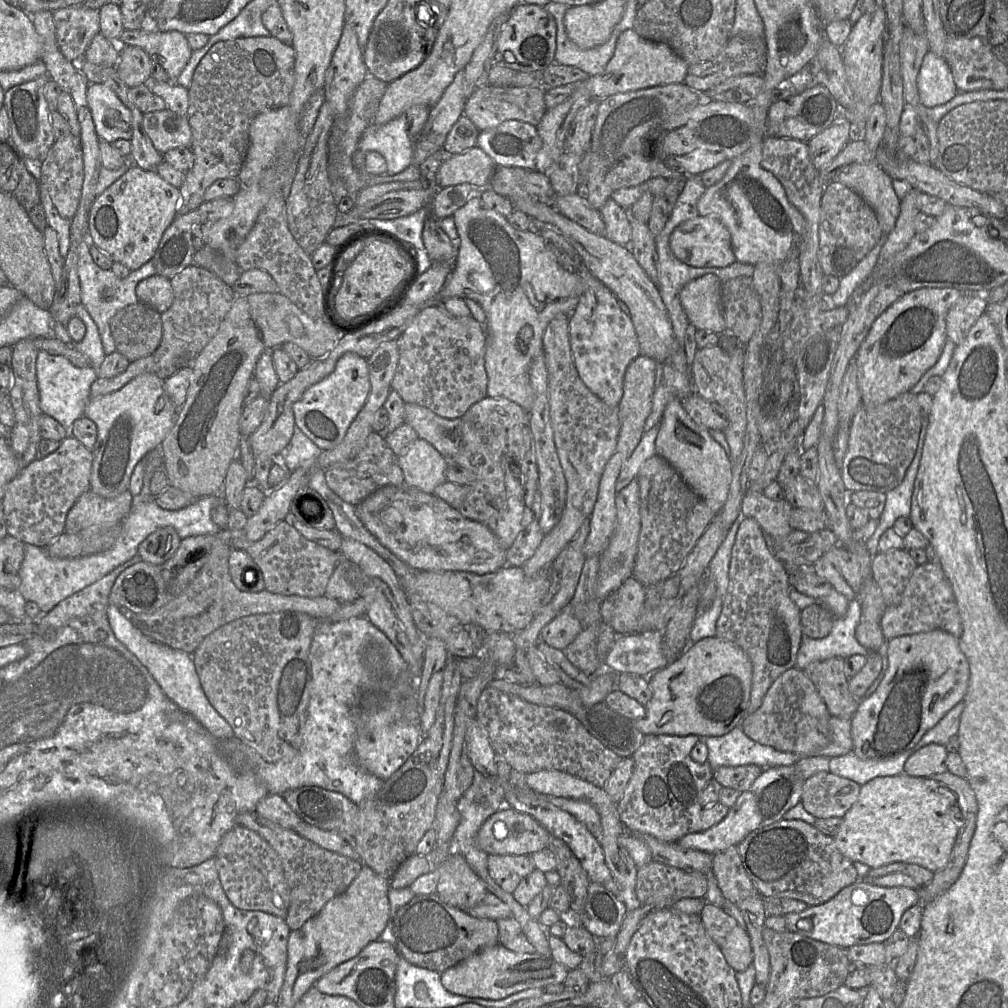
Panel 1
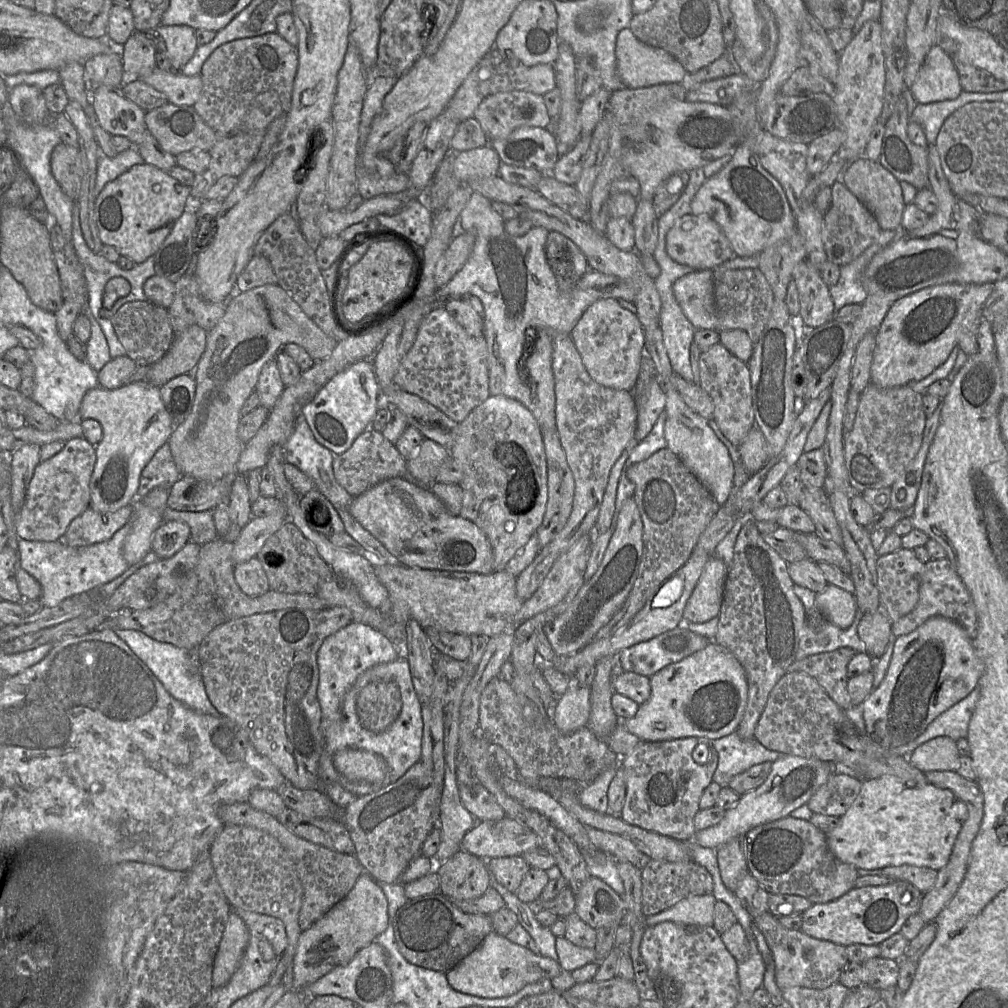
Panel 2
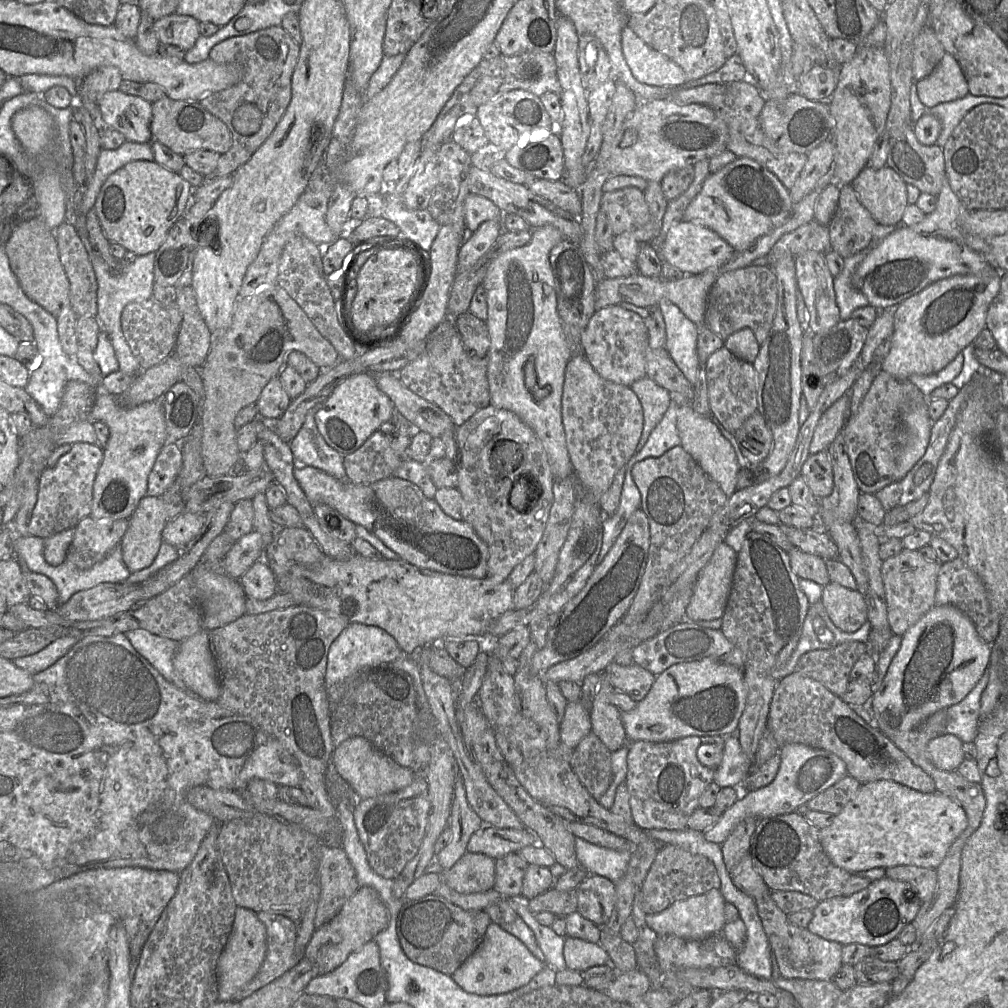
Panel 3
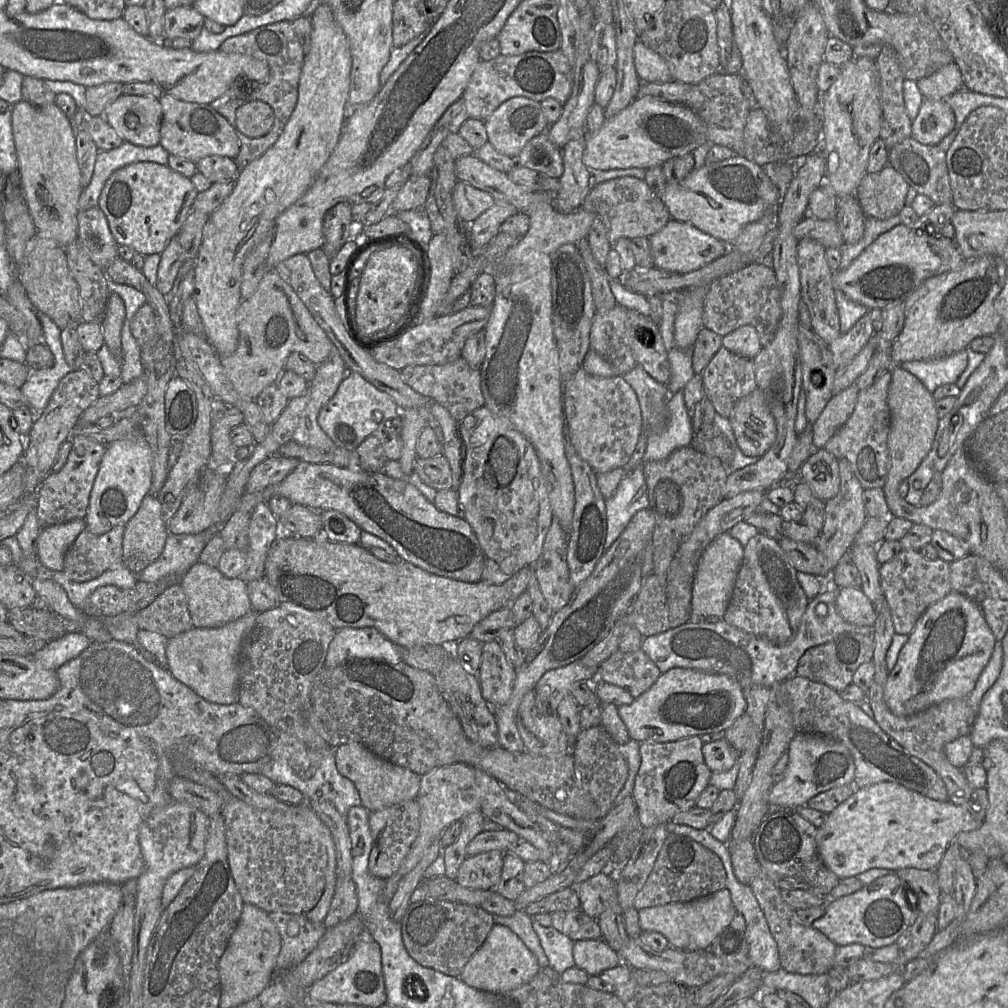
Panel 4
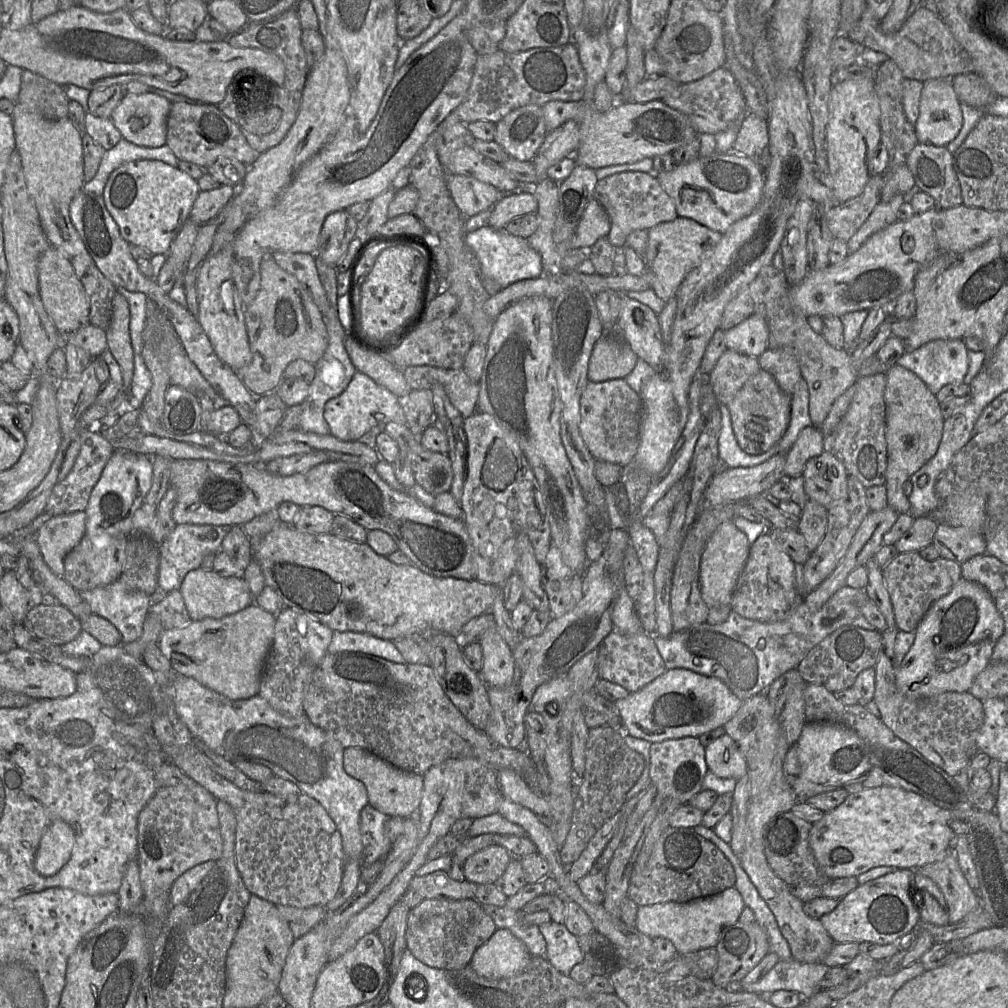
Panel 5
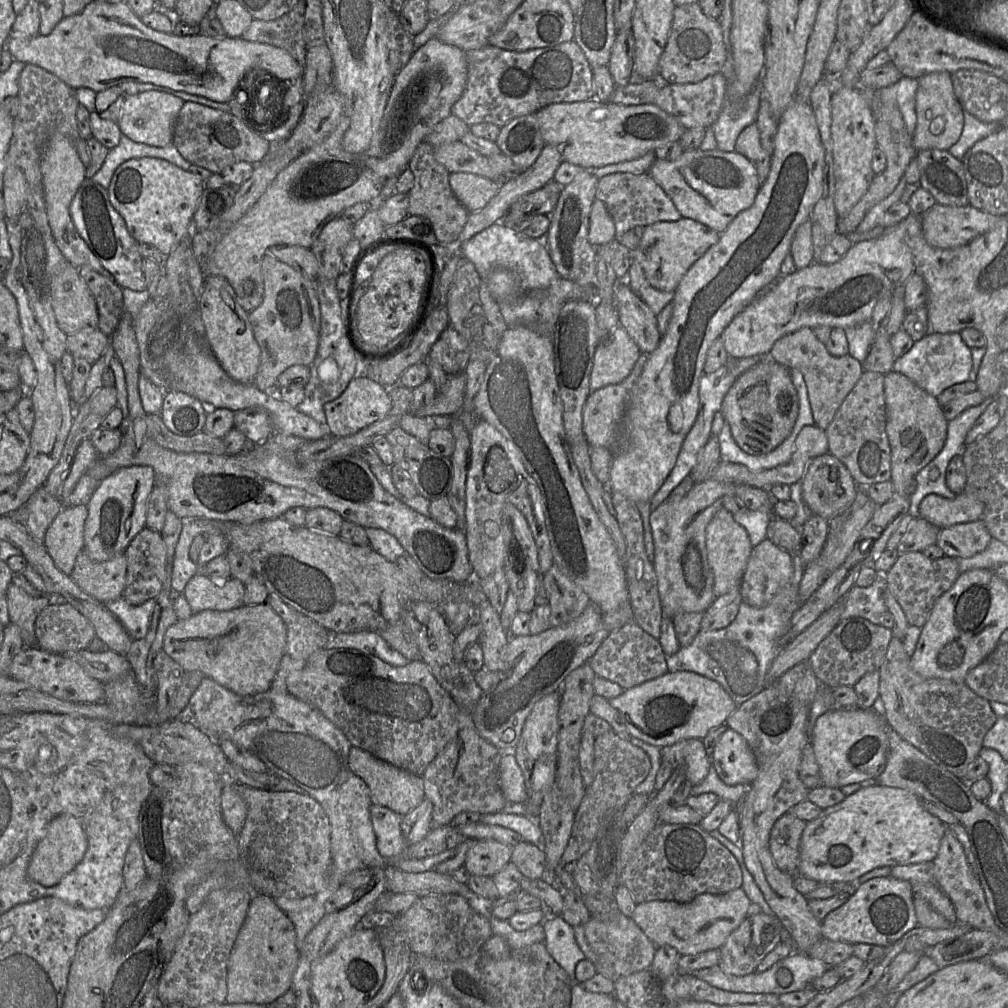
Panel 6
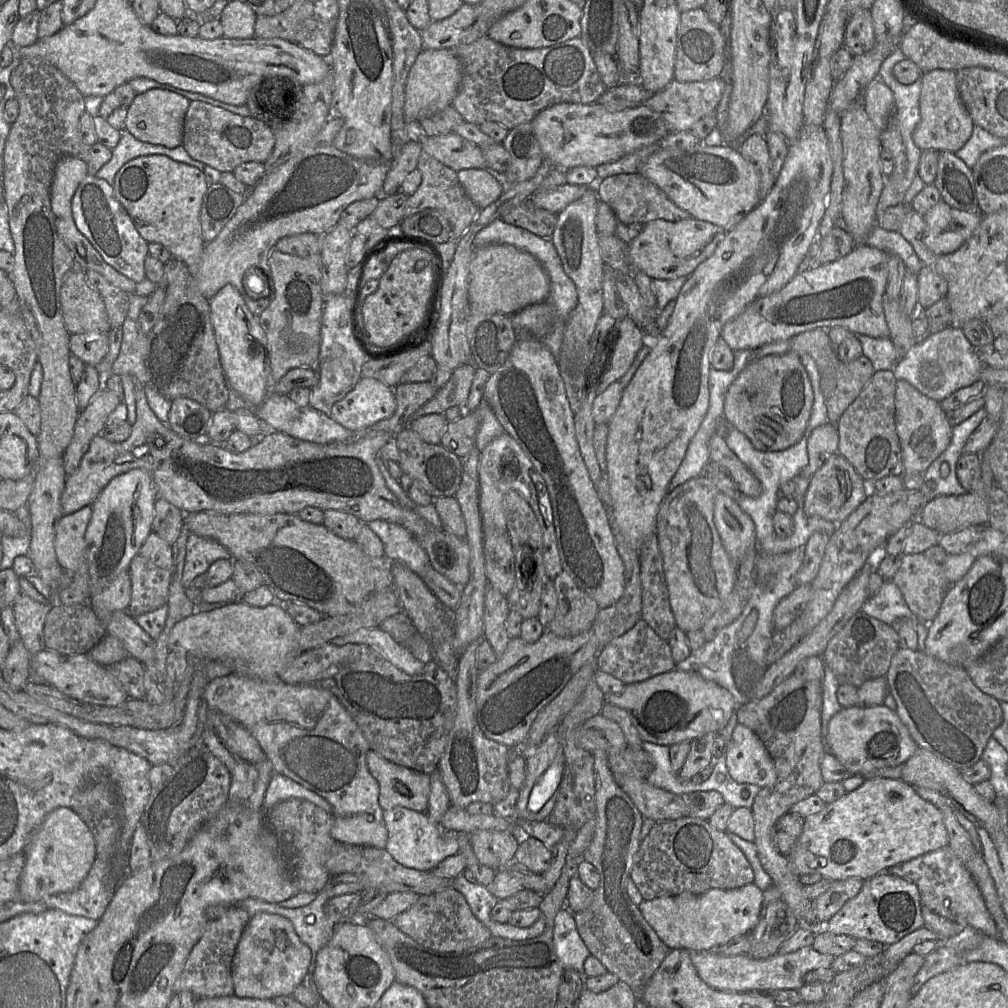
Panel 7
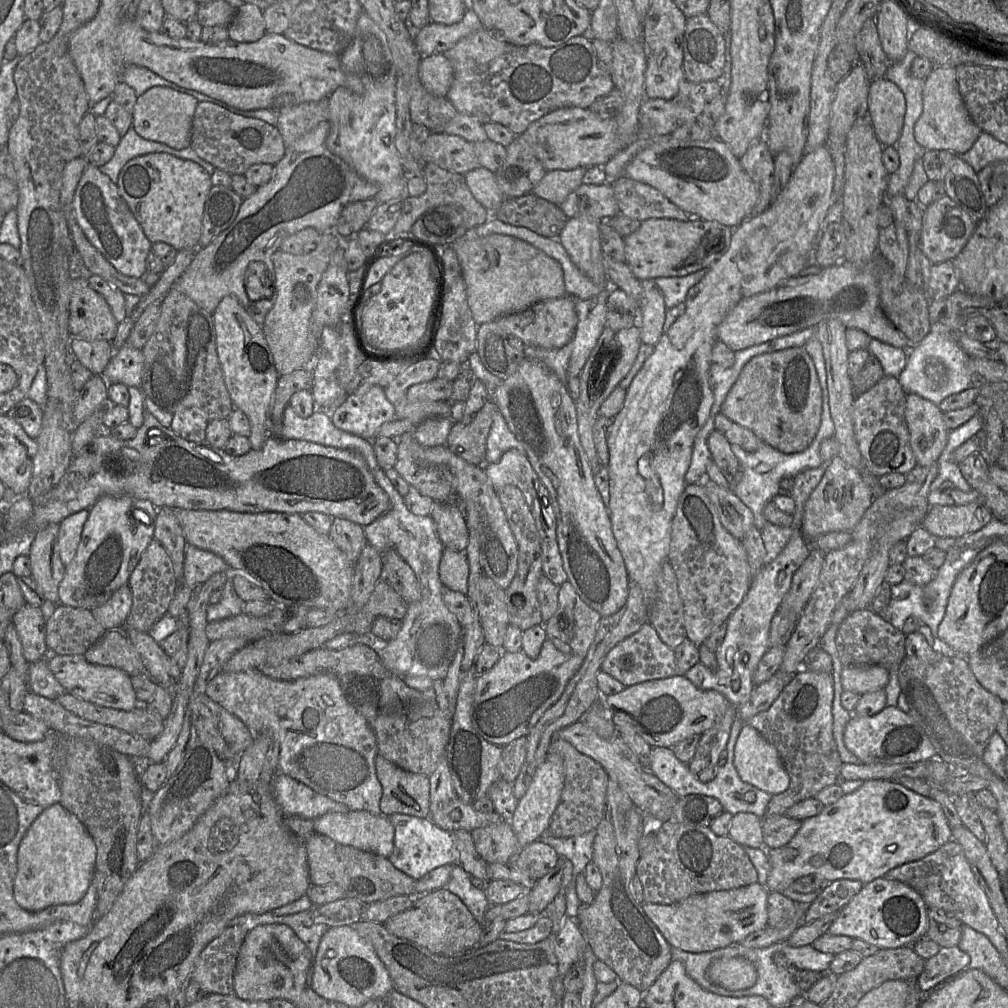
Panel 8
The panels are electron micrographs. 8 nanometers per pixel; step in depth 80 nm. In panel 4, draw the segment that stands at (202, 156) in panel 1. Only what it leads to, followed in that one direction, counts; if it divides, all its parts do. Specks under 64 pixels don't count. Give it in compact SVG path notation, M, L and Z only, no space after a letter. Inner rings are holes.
M280 21L229 37L218 50L249 55L266 61L269 66L267 81L251 79L246 84L232 87L210 103L214 110L227 119L239 138L240 150L234 160L241 168L264 154L283 132L297 104L299 80L306 53L291 21Z

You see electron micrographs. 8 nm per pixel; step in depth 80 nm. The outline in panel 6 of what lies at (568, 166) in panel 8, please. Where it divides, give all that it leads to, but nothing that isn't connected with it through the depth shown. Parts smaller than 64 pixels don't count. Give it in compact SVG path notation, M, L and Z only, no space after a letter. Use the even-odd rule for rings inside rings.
M596 99L549 104L536 112L545 144L556 146L562 160L591 170L638 158L669 142L679 141L684 128L653 103L621 105Z

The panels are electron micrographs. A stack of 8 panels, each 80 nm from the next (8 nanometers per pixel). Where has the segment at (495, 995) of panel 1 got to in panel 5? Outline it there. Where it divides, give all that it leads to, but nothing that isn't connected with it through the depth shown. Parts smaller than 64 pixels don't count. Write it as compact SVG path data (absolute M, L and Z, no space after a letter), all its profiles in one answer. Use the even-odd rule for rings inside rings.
M497 928L473 954L469 966L487 979L502 979L521 973L532 956L524 943L509 930Z

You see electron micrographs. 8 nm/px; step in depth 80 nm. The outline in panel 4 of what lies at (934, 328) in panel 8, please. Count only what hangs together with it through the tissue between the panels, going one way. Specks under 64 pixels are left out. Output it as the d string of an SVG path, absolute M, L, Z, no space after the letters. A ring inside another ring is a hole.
M963 349L947 357L908 361L899 366L917 377L933 393L940 386L956 383L967 367L967 360L967 353Z

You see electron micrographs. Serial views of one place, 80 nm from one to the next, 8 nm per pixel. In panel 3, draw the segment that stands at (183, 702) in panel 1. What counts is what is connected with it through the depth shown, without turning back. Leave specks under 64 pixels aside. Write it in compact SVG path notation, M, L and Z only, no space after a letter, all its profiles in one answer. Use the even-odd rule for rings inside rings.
M144 629L128 631L125 636L135 650L146 658L167 681L179 689L187 691L191 696L200 698L187 688L174 669L173 658L180 642L152 634Z

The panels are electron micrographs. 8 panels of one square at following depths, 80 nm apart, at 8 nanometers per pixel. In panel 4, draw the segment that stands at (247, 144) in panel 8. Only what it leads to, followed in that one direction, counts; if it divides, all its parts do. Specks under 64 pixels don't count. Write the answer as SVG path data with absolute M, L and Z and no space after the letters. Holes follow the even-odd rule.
M163 94L159 98L162 106L160 142L169 154L192 162L207 156L218 155L235 159L240 150L239 138L227 119L209 104L198 104Z

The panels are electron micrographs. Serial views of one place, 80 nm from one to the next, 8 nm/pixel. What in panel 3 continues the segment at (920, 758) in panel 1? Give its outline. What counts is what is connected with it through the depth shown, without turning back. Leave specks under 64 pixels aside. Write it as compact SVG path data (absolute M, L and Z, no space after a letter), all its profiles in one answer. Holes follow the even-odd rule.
M941 735L928 743L927 758L939 770L956 771L964 760L962 746L963 742L957 736Z

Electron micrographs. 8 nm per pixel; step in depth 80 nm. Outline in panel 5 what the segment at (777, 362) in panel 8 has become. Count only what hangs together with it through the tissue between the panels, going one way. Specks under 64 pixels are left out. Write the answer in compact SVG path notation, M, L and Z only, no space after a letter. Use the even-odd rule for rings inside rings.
M759 369L735 394L727 405L732 429L739 447L749 455L761 455L776 446L784 436L791 417L791 397L777 384L769 372Z

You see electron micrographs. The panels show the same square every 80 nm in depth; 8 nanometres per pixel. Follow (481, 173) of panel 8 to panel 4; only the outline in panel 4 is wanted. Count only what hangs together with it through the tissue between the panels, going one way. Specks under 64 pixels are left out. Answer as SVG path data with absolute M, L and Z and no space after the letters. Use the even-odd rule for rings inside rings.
M461 180L457 181L452 198L459 215L468 224L495 205L491 194Z

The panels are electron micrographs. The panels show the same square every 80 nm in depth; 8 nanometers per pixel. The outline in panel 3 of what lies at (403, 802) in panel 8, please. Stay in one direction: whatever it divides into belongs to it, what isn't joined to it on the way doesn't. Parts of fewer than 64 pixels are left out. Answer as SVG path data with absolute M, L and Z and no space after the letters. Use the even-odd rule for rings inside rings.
M351 737L334 747L331 762L339 776L353 790L357 800L399 791L409 786L416 774L398 765L392 758L374 748L368 740L362 737Z

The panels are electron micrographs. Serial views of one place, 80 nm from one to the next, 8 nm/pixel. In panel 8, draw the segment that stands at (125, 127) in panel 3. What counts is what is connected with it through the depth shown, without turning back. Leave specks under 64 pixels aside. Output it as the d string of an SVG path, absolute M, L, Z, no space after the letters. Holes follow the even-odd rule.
M155 86L137 97L132 112L132 128L142 138L182 150L190 147L192 120L198 100L172 88Z

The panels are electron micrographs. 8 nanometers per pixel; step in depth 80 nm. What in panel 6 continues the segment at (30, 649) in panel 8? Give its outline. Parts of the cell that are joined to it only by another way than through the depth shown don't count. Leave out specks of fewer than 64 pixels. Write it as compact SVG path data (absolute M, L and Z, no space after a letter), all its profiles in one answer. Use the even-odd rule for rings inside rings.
M12 581L5 597L10 621L19 628L24 646L37 646L35 621L38 614L49 605L47 595L32 597Z

